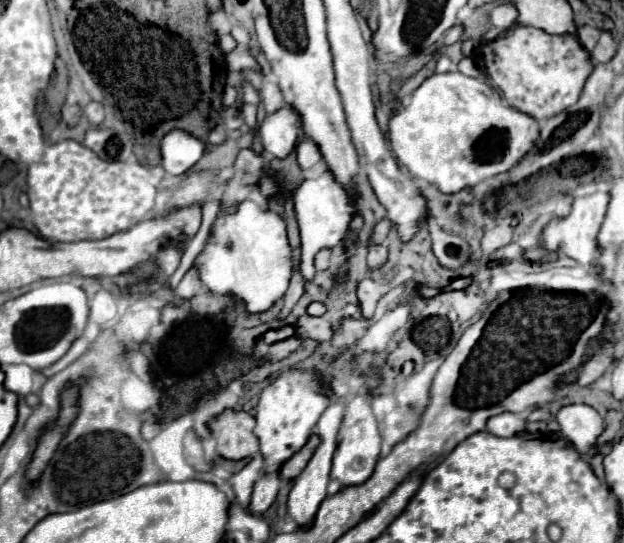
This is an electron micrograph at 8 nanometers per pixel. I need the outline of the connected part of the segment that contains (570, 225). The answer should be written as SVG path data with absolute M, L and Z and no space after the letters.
M597 192L597 194L591 194L591 196L585 196L585 198L577 198L573 202L573 208L569 212L569 216L565 218L553 218L541 232L541 238L539 238L539 246L543 250L563 250L565 256L577 260L579 264L591 264L599 250L597 250L597 232L599 232L599 226L605 218L605 212L607 212L607 192Z

